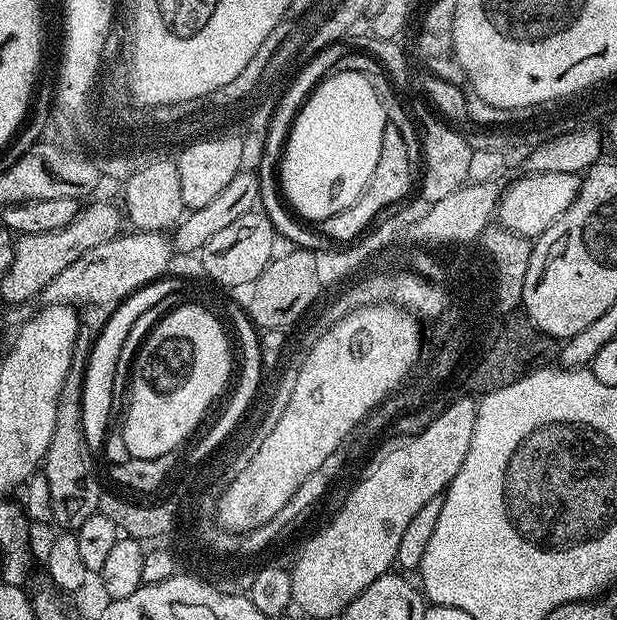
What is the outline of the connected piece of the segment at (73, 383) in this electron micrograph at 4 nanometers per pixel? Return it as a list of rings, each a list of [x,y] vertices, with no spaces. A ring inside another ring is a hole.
[[[91,318],[80,325],[79,331],[77,332],[77,340],[75,341],[75,347],[73,348],[73,360],[71,361],[71,371],[65,376],[65,384],[61,388],[61,396],[57,400],[57,424],[53,428],[53,440],[49,440],[49,448],[47,449],[47,454],[43,457],[43,464],[41,467],[41,472],[47,478],[47,483],[49,484],[49,496],[51,497],[51,517],[57,523],[60,522],[60,527],[63,528],[78,528],[82,522],[89,520],[89,516],[93,516],[97,513],[98,508],[98,498],[101,493],[101,486],[99,486],[99,478],[95,475],[95,466],[91,463],[91,458],[93,458],[93,451],[89,448],[89,444],[85,440],[85,428],[81,424],[81,404],[83,403],[83,375],[87,373],[87,357],[91,354],[91,350],[95,347],[95,339],[97,337],[97,331],[100,329],[101,322],[100,319]]]

